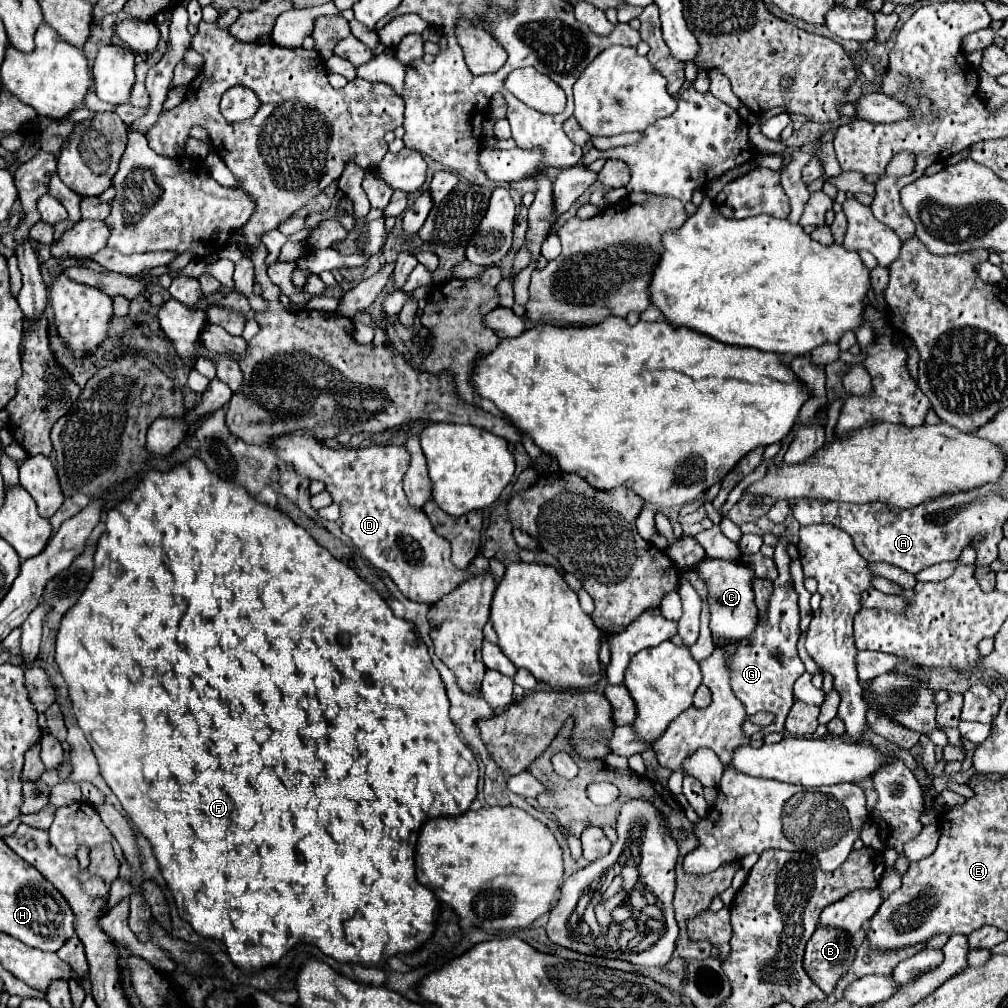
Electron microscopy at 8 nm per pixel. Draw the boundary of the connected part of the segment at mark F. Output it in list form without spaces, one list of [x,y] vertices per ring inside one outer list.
[[[191,459],[183,465],[177,465],[175,469],[161,473],[161,471],[149,471],[145,479],[133,489],[131,497],[125,501],[115,503],[113,509],[107,511],[107,531],[101,535],[97,543],[97,553],[95,553],[95,573],[93,579],[89,581],[87,589],[79,597],[77,605],[67,611],[67,615],[61,621],[59,633],[57,633],[57,665],[69,685],[71,701],[73,701],[73,713],[77,717],[79,727],[85,733],[85,739],[89,741],[105,783],[111,787],[111,791],[117,795],[121,801],[121,807],[127,811],[131,823],[139,829],[139,833],[151,843],[153,855],[159,863],[161,875],[167,883],[167,887],[173,893],[179,917],[187,921],[197,935],[207,937],[207,939],[221,939],[227,947],[229,959],[245,973],[253,975],[269,965],[279,963],[279,959],[291,951],[299,941],[317,945],[325,955],[333,957],[339,963],[349,963],[349,965],[385,965],[389,957],[397,953],[413,953],[417,951],[425,941],[429,941],[435,933],[435,911],[437,911],[437,897],[433,891],[429,891],[425,885],[421,885],[415,879],[415,845],[419,837],[419,829],[423,823],[435,817],[457,817],[463,815],[471,803],[477,797],[477,779],[479,779],[479,769],[477,761],[471,753],[471,749],[459,739],[455,725],[449,719],[449,699],[445,695],[445,685],[441,681],[439,671],[433,667],[431,657],[427,653],[427,647],[423,641],[419,641],[413,623],[399,619],[393,615],[391,607],[383,601],[383,597],[359,575],[347,567],[345,563],[337,561],[325,547],[321,547],[303,527],[295,525],[283,511],[271,509],[257,499],[253,499],[245,489],[227,483],[213,475],[201,459]]]

